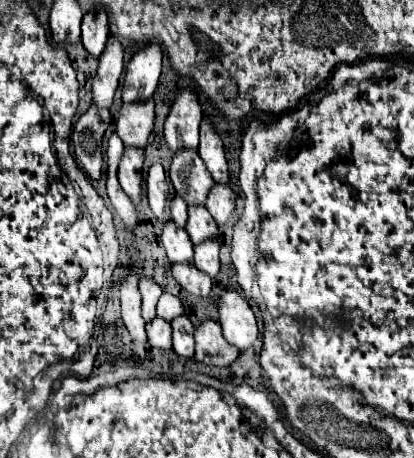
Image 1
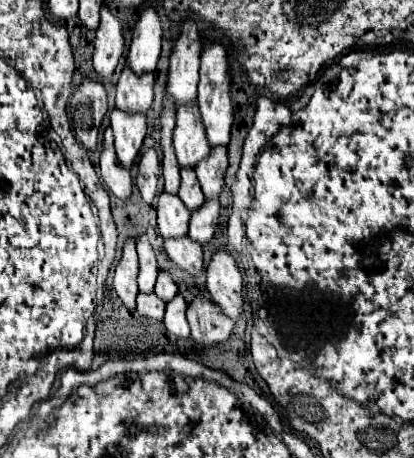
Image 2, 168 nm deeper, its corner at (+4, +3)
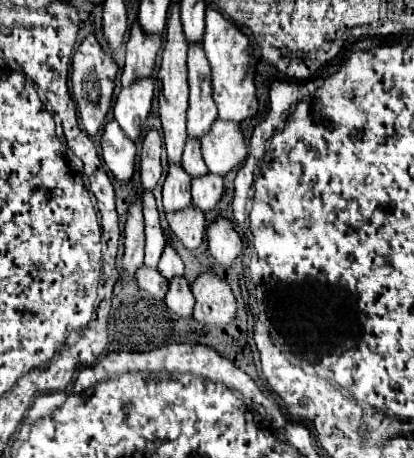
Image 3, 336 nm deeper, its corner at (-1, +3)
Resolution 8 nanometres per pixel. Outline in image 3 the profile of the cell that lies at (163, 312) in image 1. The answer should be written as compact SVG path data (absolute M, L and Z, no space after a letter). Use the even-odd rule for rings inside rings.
M168 245L160 257L160 263L158 263L158 271L160 275L166 279L166 281L172 281L174 277L182 277L184 275L184 265L180 261L180 257L176 255L176 251Z

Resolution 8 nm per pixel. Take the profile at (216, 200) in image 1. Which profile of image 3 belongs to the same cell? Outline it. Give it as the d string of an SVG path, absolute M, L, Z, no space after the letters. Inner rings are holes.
M216 121L212 125L212 129L208 131L208 137L204 137L202 141L202 157L204 157L204 163L208 167L208 171L212 175L218 175L218 177L226 177L230 169L238 167L244 159L246 159L246 143L244 143L244 137L242 137L242 131L240 131L240 125L238 123L228 123L228 121Z

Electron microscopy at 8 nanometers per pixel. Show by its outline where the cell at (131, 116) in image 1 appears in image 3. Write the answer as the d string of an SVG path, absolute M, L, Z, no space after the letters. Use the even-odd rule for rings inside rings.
M134 23L130 31L130 41L126 43L126 65L120 77L122 87L130 87L138 79L152 77L154 59L160 45L162 45L160 41L152 41L152 37L144 37L144 33L140 33L140 25Z

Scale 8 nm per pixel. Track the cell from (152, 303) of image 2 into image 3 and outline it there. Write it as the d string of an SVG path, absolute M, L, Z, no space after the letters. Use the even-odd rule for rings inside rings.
M140 267L140 273L136 273L136 281L138 281L140 289L148 291L158 301L162 301L168 293L168 281L164 281L164 277L160 277L160 273L156 269Z

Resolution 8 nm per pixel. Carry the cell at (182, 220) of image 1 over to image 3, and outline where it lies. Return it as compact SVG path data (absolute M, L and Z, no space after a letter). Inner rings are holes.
M178 5L172 7L168 25L166 25L166 41L162 53L162 65L158 71L158 81L162 81L160 89L160 121L164 129L164 145L168 153L168 163L180 165L184 145L186 145L186 111L188 111L188 83L186 83L186 51L188 45L184 41L184 33L180 29L180 9Z

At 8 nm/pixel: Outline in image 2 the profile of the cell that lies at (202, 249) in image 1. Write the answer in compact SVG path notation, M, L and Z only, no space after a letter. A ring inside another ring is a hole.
M205 199L203 209L195 209L195 213L191 213L189 237L201 245L209 243L213 239L217 219L219 219L219 199L213 199L213 201Z

